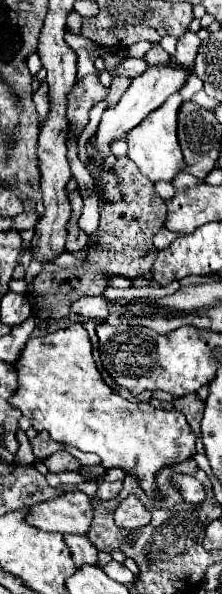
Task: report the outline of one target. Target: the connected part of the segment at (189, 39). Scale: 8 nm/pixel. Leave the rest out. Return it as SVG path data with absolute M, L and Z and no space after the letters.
M191 31L183 33L179 37L179 45L177 45L177 51L173 55L175 61L185 65L185 67L189 67L189 69L193 69L193 61L195 61L199 45L201 45L201 39L195 33L191 33Z

